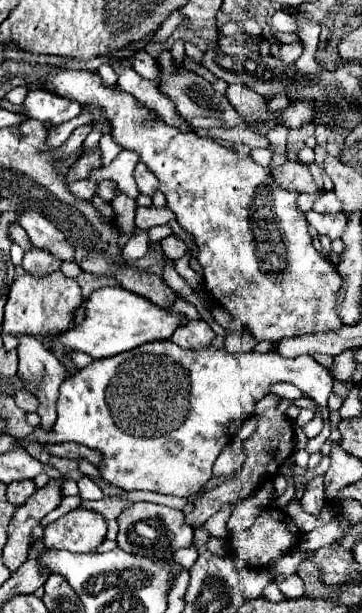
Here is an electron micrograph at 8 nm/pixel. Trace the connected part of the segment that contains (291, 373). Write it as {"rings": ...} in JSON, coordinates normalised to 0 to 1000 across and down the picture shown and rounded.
{"rings":[[[428,555],[312,584],[257,587],[202,617],[185,617],[163,636],[157,688],[141,695],[146,701],[119,701],[108,692],[69,715],[69,721],[213,721],[285,737],[290,763],[273,767],[312,793],[340,799],[522,809],[577,786],[583,760],[605,737],[649,715],[671,688],[699,679],[704,659],[738,646],[749,630],[765,623],[820,630],[843,646],[865,649],[887,662],[903,659],[920,633],[920,613],[859,581],[782,584],[765,574],[638,577],[622,568],[588,568],[583,561],[561,571],[517,571],[472,555]]]}

